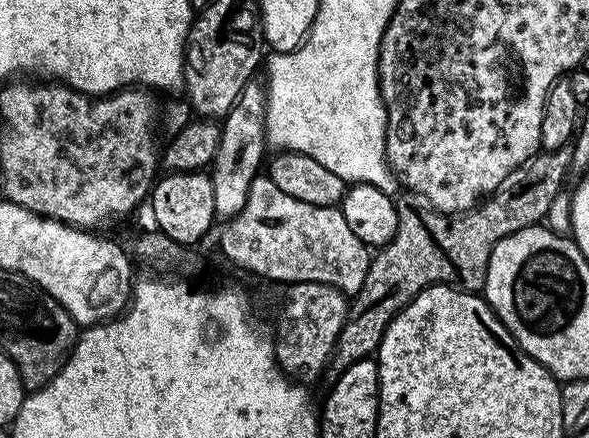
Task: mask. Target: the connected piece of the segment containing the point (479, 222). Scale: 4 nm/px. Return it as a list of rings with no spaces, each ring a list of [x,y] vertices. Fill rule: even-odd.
[[[572,148],[538,151],[522,168],[511,171],[511,175],[503,179],[503,183],[491,197],[485,198],[476,209],[460,215],[436,212],[426,197],[412,191],[402,192],[396,198],[398,226],[395,227],[395,235],[391,243],[380,246],[372,254],[367,279],[363,279],[363,287],[352,298],[345,326],[343,331],[339,331],[333,360],[327,366],[328,376],[331,375],[330,378],[336,379],[341,376],[343,370],[354,365],[356,361],[372,358],[377,352],[385,328],[391,324],[394,315],[410,305],[414,297],[423,292],[428,285],[460,286],[466,293],[480,294],[485,287],[487,263],[491,259],[491,251],[495,251],[495,243],[499,243],[499,239],[507,235],[515,235],[515,231],[523,231],[546,220],[544,217],[552,211],[553,204],[561,193],[561,184],[564,183],[565,176],[571,173],[572,163]],[[433,245],[445,257],[433,257]]]

